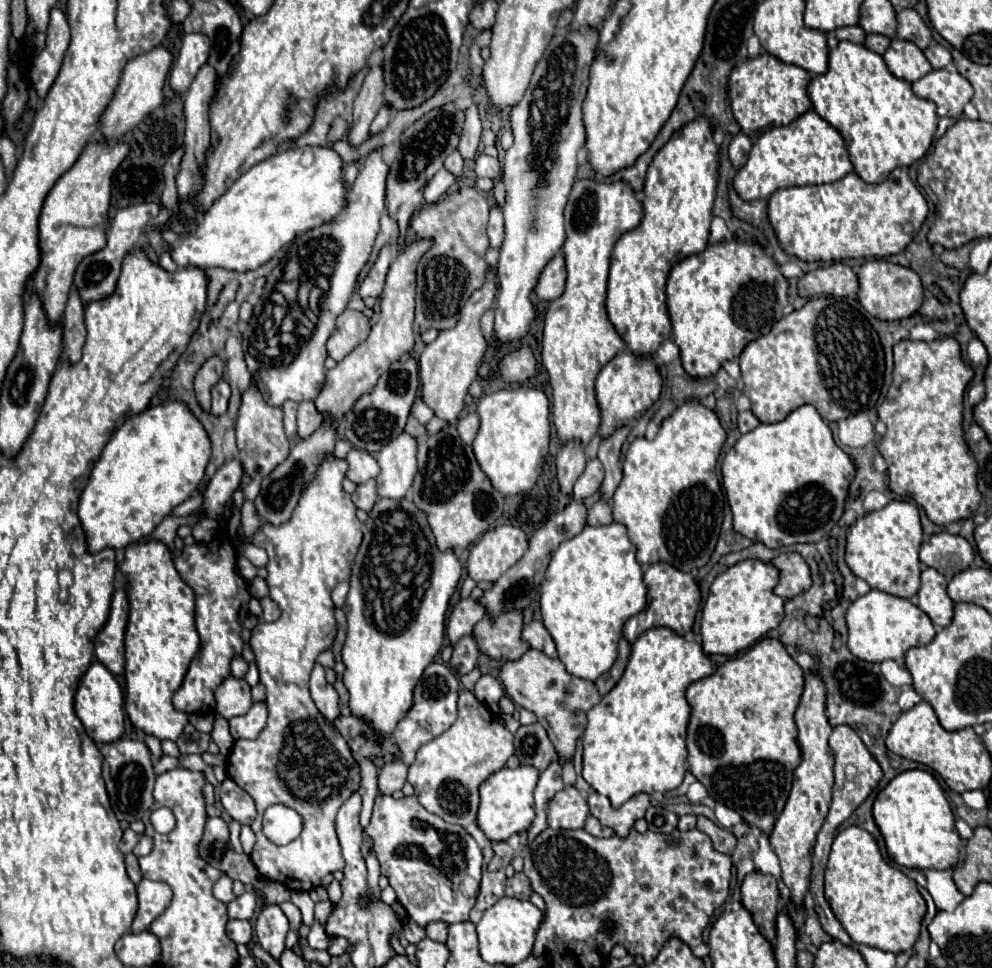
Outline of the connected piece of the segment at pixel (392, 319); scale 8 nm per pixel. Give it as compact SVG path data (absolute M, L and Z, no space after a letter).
M414 238L410 244L400 248L398 256L390 264L388 276L386 276L386 286L380 296L380 320L372 326L368 338L354 348L342 362L338 362L336 368L328 370L326 384L320 390L316 398L316 406L322 412L328 412L328 416L334 416L342 420L342 416L354 406L356 398L360 398L364 392L370 392L384 374L392 362L396 362L402 354L410 352L414 348L414 332L412 332L412 322L414 322L414 296L416 296L416 266L424 252L432 246L432 238Z

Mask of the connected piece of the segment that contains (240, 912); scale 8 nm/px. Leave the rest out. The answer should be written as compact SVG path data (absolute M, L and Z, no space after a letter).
M248 888L242 896L234 898L228 904L228 916L230 918L242 918L242 920L250 920L256 912L256 894L252 888Z

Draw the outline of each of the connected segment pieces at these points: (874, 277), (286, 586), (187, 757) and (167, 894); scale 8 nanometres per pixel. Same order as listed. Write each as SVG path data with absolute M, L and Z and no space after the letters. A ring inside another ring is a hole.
M870 260L858 272L858 302L866 312L878 320L902 320L912 316L922 304L922 284L910 268L892 264L888 260Z
M328 454L316 468L314 478L302 490L298 506L288 522L274 526L264 522L256 534L252 536L252 544L260 546L268 552L268 588L272 600L282 610L282 616L276 622L260 622L252 628L250 648L256 656L256 666L260 672L260 684L266 688L266 706L268 706L268 722L256 740L236 740L232 752L226 762L228 776L244 788L256 802L258 816L252 822L252 830L256 834L256 844L250 854L258 872L274 882L284 884L290 890L312 890L320 884L326 874L334 874L344 870L344 856L340 852L340 844L334 832L334 818L340 804L358 790L358 766L352 758L348 744L334 744L334 728L330 722L320 716L316 704L308 692L310 672L314 662L322 650L332 648L336 638L336 618L334 618L334 602L330 598L334 586L342 580L348 580L352 574L352 566L362 544L362 522L356 518L356 506L350 500L350 494L344 492L342 480L346 478L348 464L334 454ZM272 804L286 804L296 808L304 818L302 834L290 842L290 846L276 846L262 832L262 814Z
M180 754L180 764L188 770L204 770L206 768L200 754Z
M142 880L138 884L138 914L132 922L132 934L140 934L166 910L172 900L172 890L164 882Z

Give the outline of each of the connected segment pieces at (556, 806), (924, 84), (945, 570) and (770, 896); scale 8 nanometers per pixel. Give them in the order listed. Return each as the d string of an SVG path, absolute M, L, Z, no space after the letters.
M574 786L560 790L546 806L548 826L554 830L582 828L588 818L588 804Z
M952 68L932 70L912 84L918 98L930 100L938 106L938 116L962 116L974 90L970 82Z
M940 532L930 536L920 548L920 562L938 570L946 580L966 570L974 560L972 546L962 536Z
M752 872L742 882L742 904L752 914L760 934L774 944L776 940L776 914L780 892L770 874Z

